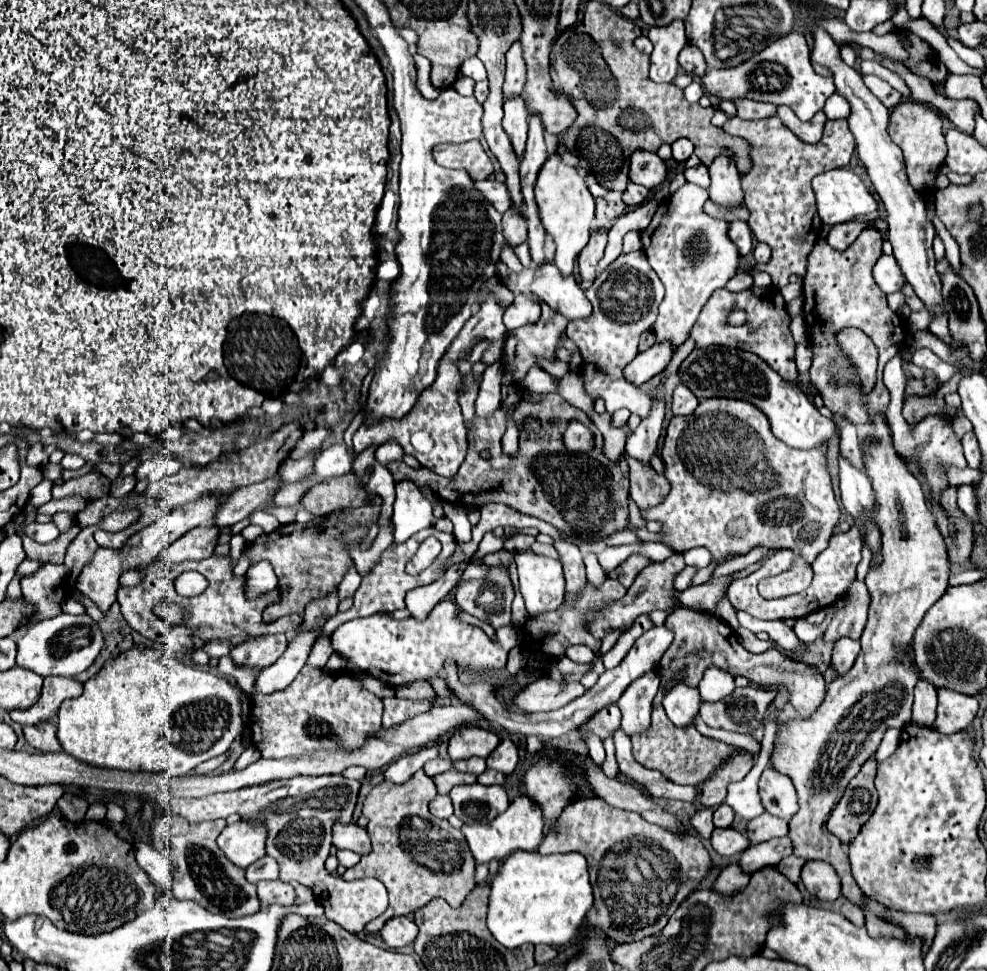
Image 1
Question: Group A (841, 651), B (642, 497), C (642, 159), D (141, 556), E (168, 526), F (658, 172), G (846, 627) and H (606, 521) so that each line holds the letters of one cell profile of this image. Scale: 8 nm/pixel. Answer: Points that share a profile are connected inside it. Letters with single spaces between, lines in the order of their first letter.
A
B
C F
D E
G
H

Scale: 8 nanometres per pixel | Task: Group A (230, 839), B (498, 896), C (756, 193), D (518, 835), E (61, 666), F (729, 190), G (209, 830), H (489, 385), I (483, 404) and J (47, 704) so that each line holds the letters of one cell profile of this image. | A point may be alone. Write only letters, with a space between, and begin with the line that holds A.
A
B
C
D
E
F
G
H I
J

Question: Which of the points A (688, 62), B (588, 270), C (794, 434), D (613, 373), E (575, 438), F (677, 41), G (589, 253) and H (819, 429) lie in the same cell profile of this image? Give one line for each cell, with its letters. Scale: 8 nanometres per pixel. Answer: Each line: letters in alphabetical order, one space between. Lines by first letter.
A
B G
C H
D
E
F

